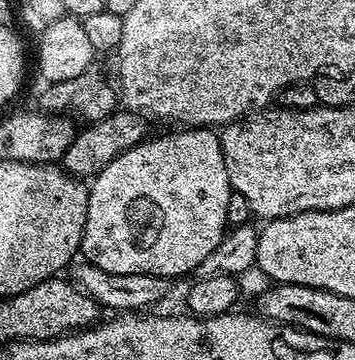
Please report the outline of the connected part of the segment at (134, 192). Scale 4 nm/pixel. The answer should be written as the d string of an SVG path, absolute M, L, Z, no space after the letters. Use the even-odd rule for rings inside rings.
M184 127L182 130L171 130L168 136L155 136L144 139L142 144L135 144L129 150L125 150L105 170L101 170L99 175L90 181L87 193L87 213L85 214L85 230L83 231L83 247L81 256L86 263L99 267L101 270L108 271L109 274L131 275L149 274L175 278L183 276L186 272L194 273L199 263L204 262L214 248L223 240L228 231L227 211L229 210L229 198L233 195L231 179L225 166L223 157L223 142L218 135L215 136L210 127L192 128Z

